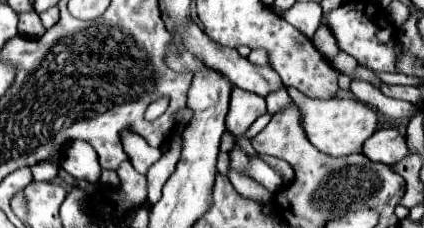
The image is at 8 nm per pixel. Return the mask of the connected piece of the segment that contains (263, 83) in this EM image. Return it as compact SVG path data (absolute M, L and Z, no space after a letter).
M191 23L191 27L187 27L187 47L191 47L191 51L195 51L195 55L199 55L199 59L203 59L203 63L219 73L223 73L225 77L229 77L229 81L245 91L253 91L261 97L267 97L269 93L285 87L281 77L271 69L271 67L257 67L253 63L249 63L247 59L239 59L239 53L237 49L229 49L229 47L223 47L219 43L215 43L213 39L209 39L199 27L197 23Z

